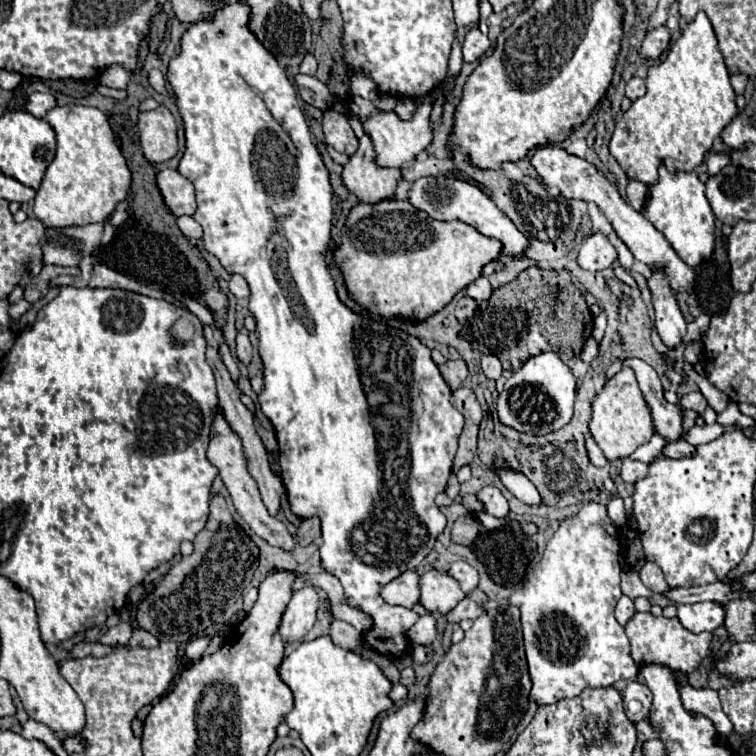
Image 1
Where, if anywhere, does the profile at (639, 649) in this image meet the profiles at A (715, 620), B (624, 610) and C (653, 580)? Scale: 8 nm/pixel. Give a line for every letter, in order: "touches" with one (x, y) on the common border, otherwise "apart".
A: touches (689, 630)
B: touches (630, 619)
C: apart

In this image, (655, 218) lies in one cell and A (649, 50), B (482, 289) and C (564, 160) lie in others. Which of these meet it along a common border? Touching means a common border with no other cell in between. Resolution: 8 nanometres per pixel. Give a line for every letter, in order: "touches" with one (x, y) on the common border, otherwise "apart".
A: apart
B: apart
C: touches (667, 242)

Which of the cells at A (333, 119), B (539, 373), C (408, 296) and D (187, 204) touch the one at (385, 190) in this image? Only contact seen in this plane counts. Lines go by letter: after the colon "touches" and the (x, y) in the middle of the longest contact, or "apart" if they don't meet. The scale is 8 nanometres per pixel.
A: touches (356, 149)
B: apart
C: touches (377, 202)
D: apart

